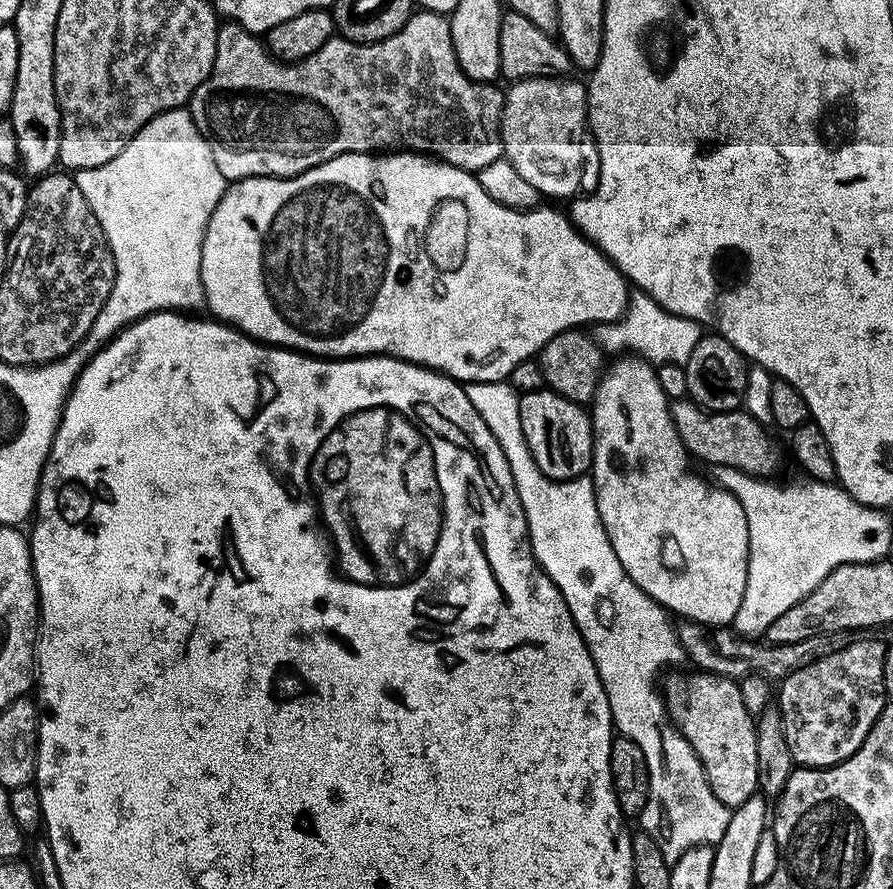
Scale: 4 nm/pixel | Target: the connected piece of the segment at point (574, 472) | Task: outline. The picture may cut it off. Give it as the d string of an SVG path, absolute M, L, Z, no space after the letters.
M551 390L525 392L520 398L522 430L526 433L526 446L538 462L538 470L554 482L585 479L591 473L594 458L594 430L589 409L575 404Z

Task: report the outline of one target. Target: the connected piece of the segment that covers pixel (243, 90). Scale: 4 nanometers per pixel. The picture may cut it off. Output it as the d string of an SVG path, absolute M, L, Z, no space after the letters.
M417 11L394 34L394 38L386 38L386 42L377 44L355 44L343 38L326 42L318 54L300 60L296 64L287 65L276 59L262 43L259 35L247 32L240 24L224 22L220 25L220 41L218 42L218 58L214 62L214 70L202 86L194 94L190 105L192 120L198 130L206 138L210 150L214 154L214 162L218 162L218 170L222 170L225 180L239 182L241 180L289 180L295 176L306 174L326 162L346 154L384 154L389 150L403 150L413 154L423 154L435 158L443 163L454 166L458 170L476 174L476 110L482 104L480 92L482 85L472 81L463 72L459 65L458 56L455 54L454 39L451 33L453 21L447 15L438 12Z

